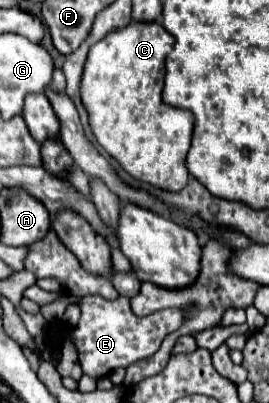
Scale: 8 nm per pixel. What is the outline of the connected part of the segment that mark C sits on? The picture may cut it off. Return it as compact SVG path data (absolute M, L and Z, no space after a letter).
M131 22L127 28L107 34L101 42L91 46L81 76L81 102L89 116L89 126L95 140L105 148L105 152L119 162L119 166L135 180L147 182L153 188L179 192L189 182L185 168L185 156L191 146L193 132L193 114L189 110L179 110L163 104L163 76L165 76L165 58L171 52L175 38L157 22Z

